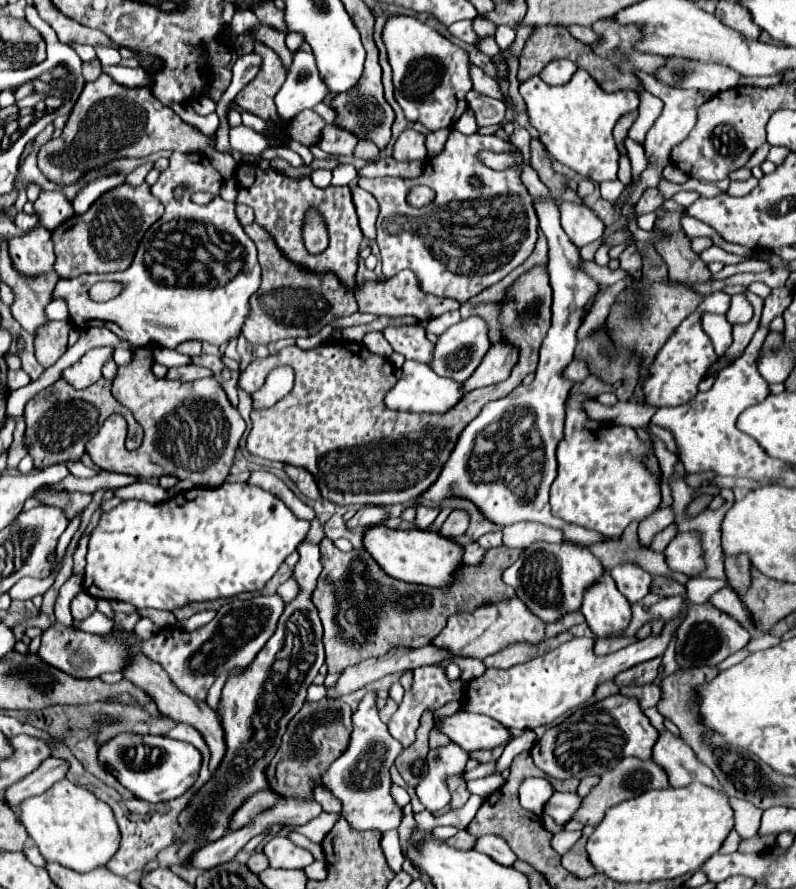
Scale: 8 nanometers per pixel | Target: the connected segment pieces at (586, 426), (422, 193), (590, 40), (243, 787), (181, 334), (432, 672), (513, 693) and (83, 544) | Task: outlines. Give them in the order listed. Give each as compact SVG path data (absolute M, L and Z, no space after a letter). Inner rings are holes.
M570 395L566 403L566 427L564 427L564 441L558 445L558 477L550 489L550 505L552 515L560 517L562 521L594 529L608 537L620 537L622 531L628 527L630 521L642 521L650 513L656 511L660 505L660 485L658 479L642 465L644 455L652 455L650 447L642 443L632 427L612 425L604 421L590 421L582 411L580 403L584 395Z
M414 187L408 193L408 203L412 207L424 207L424 205L430 205L430 201L434 201L434 193L428 187Z
M569 25L567 26L567 29L570 31L570 33L572 33L572 35L574 35L574 37L587 45L595 44L600 39L599 36L592 31L591 27Z
M304 539L296 551L300 555L294 567L294 577L300 585L298 597L284 609L274 637L270 637L268 645L264 645L256 655L256 661L252 661L242 675L230 677L224 685L218 713L220 721L224 721L228 753L224 753L224 761L220 763L220 769L216 769L214 777L204 785L204 789L192 795L192 801L178 817L182 835L176 837L176 849L182 867L188 867L188 857L192 857L200 845L218 841L230 831L228 821L246 797L258 793L258 789L268 789L266 769L280 747L286 725L300 711L306 699L306 689L324 663L322 623L318 609L310 601L316 589L316 579L322 571L319 545Z
M172 153L170 167L160 175L156 185L152 187L152 195L158 197L160 203L164 205L164 215L144 233L132 265L120 273L106 273L106 275L84 273L78 275L76 279L58 279L52 291L52 299L60 297L66 301L70 319L78 329L86 329L94 325L106 327L122 341L126 341L130 349L148 347L152 343L156 347L174 349L176 345L188 339L222 345L238 337L242 323L250 313L248 299L260 287L260 265L256 259L256 247L252 239L244 233L242 225L236 219L234 203L228 203L220 197L220 183L222 183L220 173L216 173L216 169L208 161L208 157L204 157L204 153ZM180 185L184 185L184 193L180 199L176 199L174 189ZM198 189L206 189L214 193L214 201L210 201L210 205L206 207L194 205L190 201L190 195ZM98 281L116 281L124 289L114 299L98 303L88 297L90 287Z
M420 667L414 671L414 681L410 691L404 693L404 699L398 707L398 711L392 715L392 719L388 721L388 731L390 735L402 743L402 747L408 747L414 741L414 733L420 725L420 717L424 711L438 711L440 707L444 707L450 701L460 701L464 695L466 683L464 681L452 681L446 675L446 667Z
M692 577L686 587L686 601L682 603L680 621L672 621L672 625L664 625L660 635L648 635L646 639L640 639L620 651L596 657L592 651L594 639L574 637L572 641L560 645L558 649L552 649L528 663L514 665L510 669L488 669L482 677L472 679L468 683L466 711L486 713L488 717L500 721L508 729L536 729L540 725L548 725L568 709L588 701L600 683L614 679L620 671L626 671L638 663L660 657L668 647L668 641L672 641L680 623L684 621L688 605L708 603L712 593L720 591L724 585L726 585L724 579Z
M84 535L80 541L78 541L78 547L76 547L76 553L74 553L74 575L84 575L84 567L86 567L86 547L88 547L88 535Z

